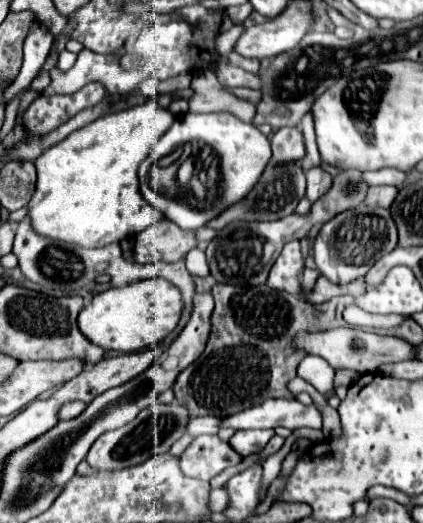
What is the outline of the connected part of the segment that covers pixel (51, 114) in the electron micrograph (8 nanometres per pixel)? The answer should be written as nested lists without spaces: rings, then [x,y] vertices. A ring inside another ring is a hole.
[[[98,82],[86,84],[82,90],[70,96],[40,96],[24,112],[24,128],[32,134],[46,134],[56,126],[68,122],[80,110],[98,104],[106,96],[106,90]]]

